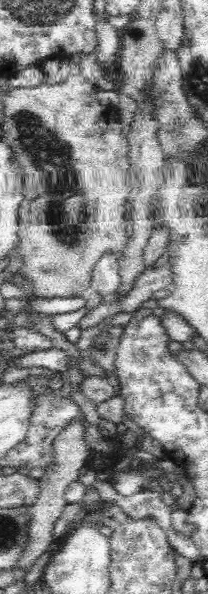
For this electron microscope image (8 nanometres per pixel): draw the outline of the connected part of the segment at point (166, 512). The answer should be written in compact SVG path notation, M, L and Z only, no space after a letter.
M96 479L91 487L96 487L100 499L105 503L121 507L131 521L150 519L172 535L174 531L171 525L173 507L164 504L160 493L146 490L124 497L110 483L102 483L102 480L99 479Z

